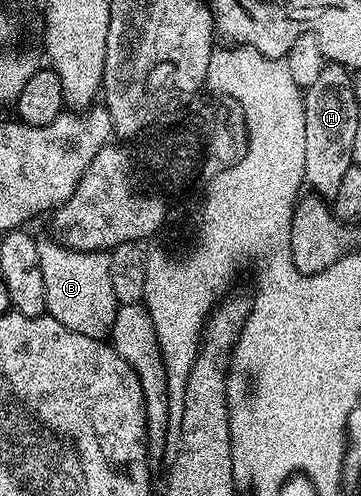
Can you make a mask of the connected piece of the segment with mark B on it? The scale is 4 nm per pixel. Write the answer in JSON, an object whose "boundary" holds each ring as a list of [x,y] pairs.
{"boundary":[[[56,240],[38,241],[39,248],[39,268],[43,268],[43,289],[47,292],[47,304],[45,309],[48,317],[59,320],[71,332],[86,334],[92,338],[103,335],[110,329],[115,320],[119,307],[115,300],[115,292],[111,292],[111,260],[104,250],[92,250],[83,252],[82,250],[72,250],[66,246],[61,246]]]}

